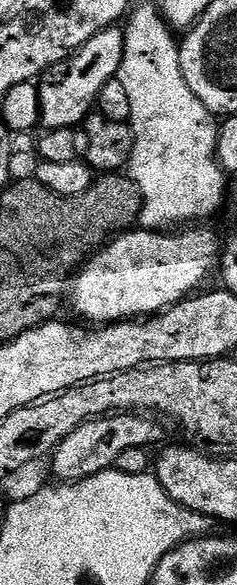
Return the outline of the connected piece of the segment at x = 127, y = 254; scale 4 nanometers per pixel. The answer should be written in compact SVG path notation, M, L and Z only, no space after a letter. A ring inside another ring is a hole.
M134 228L105 243L75 273L79 274L70 290L75 312L90 324L141 320L201 291L206 277L213 270L215 273L220 242L214 239L212 231L194 229L198 228L182 228L177 232Z

